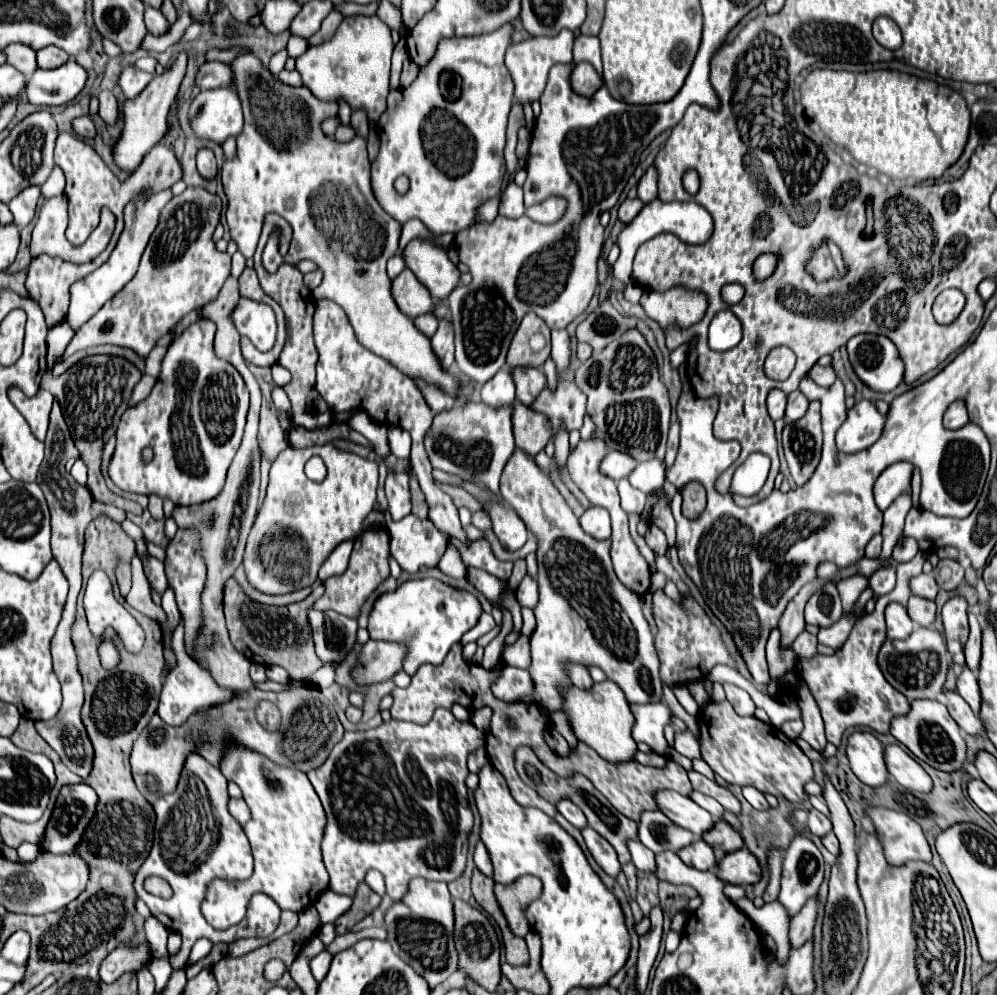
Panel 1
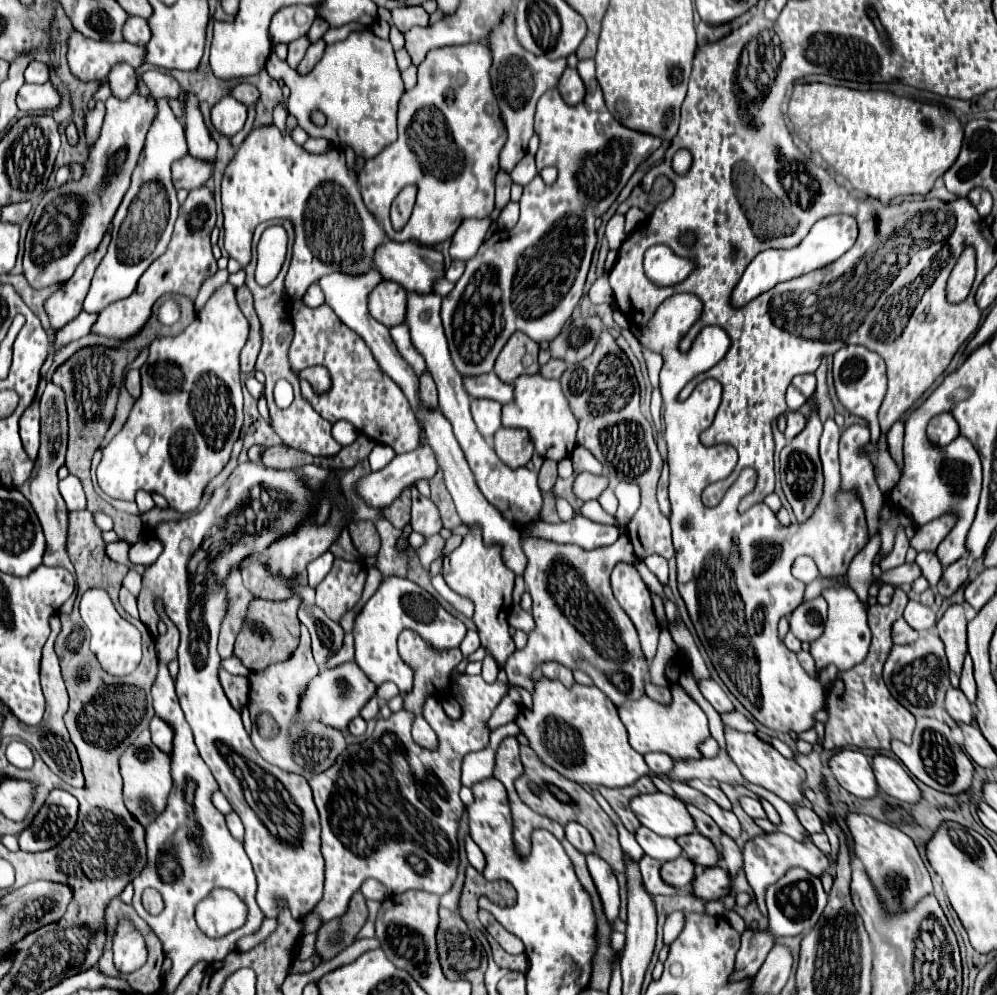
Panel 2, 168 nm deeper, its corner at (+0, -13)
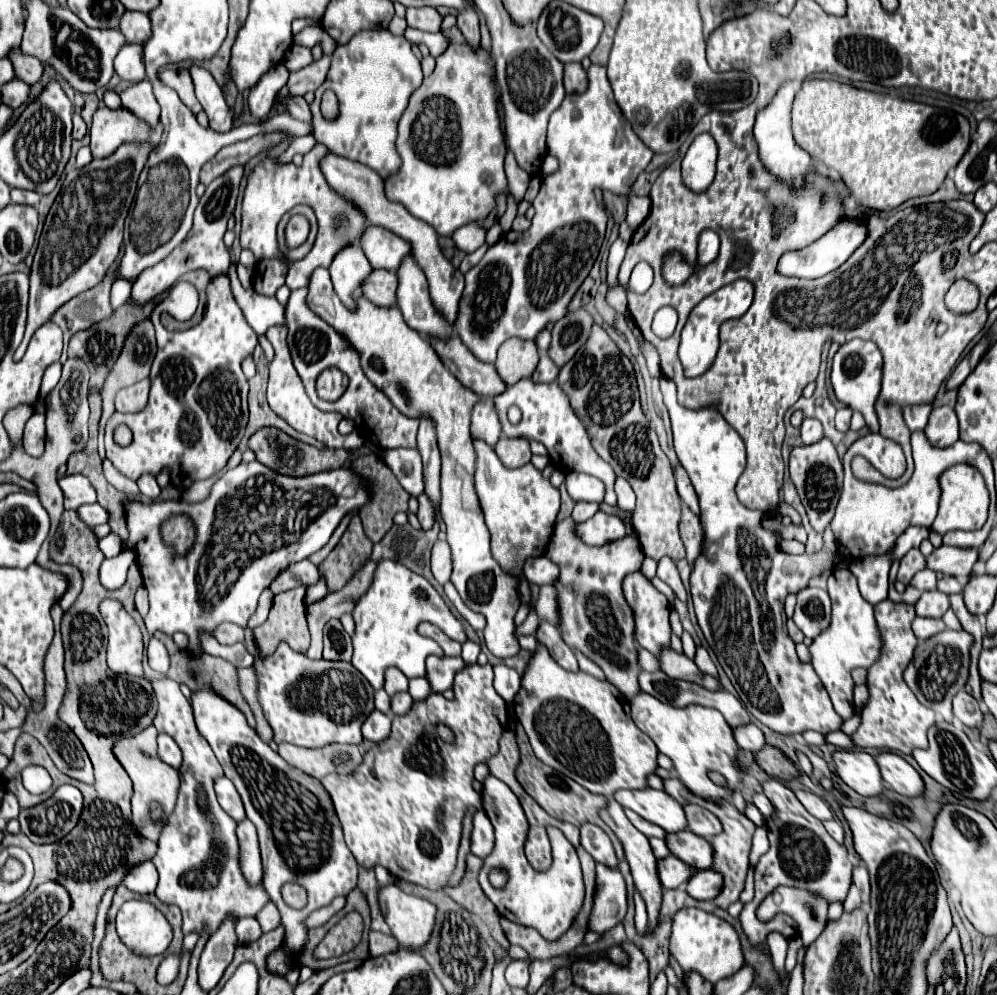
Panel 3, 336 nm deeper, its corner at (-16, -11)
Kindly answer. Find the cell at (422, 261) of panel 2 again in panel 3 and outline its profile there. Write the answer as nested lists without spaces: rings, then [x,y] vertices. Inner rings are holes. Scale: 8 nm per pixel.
[[[370,225],[360,239],[360,247],[366,253],[374,269],[396,271],[400,261],[412,255],[412,245],[402,237],[396,237],[392,231]]]

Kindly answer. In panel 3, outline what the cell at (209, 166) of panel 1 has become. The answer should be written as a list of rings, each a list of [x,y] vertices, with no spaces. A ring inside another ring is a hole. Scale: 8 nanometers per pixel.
[[[192,67],[190,75],[194,79],[194,87],[196,87],[196,97],[200,101],[200,105],[204,107],[204,113],[208,115],[208,123],[212,131],[218,133],[226,133],[232,129],[232,113],[224,101],[224,95],[218,87],[218,83],[214,81],[214,77],[202,69],[202,67]]]

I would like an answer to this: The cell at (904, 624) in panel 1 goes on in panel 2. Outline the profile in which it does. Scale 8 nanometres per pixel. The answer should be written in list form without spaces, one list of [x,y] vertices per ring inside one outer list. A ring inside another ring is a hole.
[[[898,619],[892,627],[892,639],[896,645],[908,645],[918,639],[918,631],[912,629],[904,619]]]

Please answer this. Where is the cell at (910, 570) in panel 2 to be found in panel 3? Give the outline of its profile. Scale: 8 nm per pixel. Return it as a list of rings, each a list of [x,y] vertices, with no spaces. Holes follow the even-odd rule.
[[[946,547],[934,549],[928,557],[926,569],[934,573],[944,573],[952,577],[968,577],[972,573],[972,565],[978,559],[976,549],[958,549],[958,547]]]

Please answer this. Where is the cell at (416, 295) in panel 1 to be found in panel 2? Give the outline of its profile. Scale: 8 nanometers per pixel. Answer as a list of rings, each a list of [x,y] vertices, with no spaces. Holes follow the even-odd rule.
[[[382,279],[368,295],[370,315],[386,327],[392,327],[392,323],[404,323],[404,295],[404,287]]]

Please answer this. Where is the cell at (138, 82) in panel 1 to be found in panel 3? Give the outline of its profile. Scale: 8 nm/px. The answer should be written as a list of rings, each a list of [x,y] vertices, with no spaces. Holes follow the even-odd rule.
[[[124,45],[122,51],[114,59],[114,69],[120,75],[120,79],[138,83],[146,79],[144,63],[142,63],[142,45]]]

